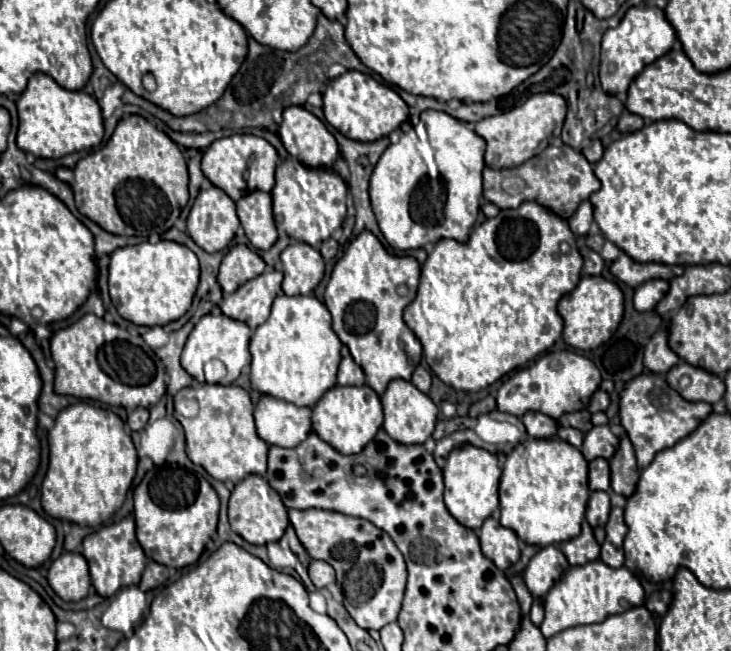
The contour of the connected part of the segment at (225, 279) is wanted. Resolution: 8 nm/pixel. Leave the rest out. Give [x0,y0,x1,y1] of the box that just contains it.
[218,245,266,293]

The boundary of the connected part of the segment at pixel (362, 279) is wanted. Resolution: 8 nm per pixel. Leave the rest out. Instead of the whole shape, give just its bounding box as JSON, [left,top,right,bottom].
[324,233,422,395]

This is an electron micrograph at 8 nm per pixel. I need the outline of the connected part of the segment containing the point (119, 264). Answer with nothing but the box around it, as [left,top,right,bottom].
[110,241,198,327]

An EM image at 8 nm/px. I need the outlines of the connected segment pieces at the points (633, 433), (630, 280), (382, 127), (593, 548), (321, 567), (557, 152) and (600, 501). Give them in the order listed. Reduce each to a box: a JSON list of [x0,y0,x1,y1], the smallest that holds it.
[[620,373,714,469],[610,253,678,289],[322,71,408,143],[560,521,600,565],[308,561,334,589],[484,145,600,219],[586,491,610,527]]

